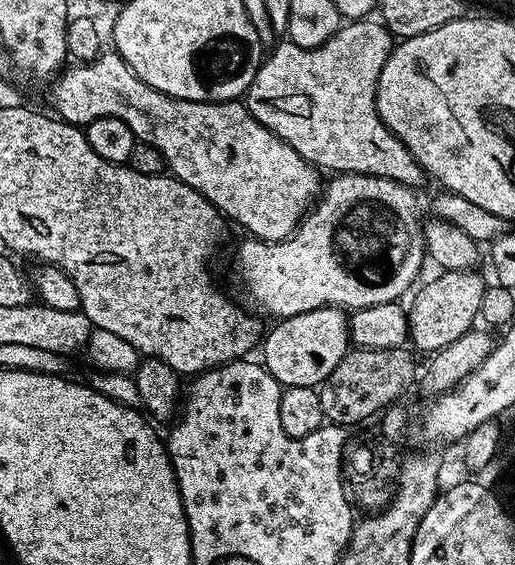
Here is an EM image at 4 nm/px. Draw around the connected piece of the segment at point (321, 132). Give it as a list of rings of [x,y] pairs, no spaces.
[[[365,17],[345,22],[325,43],[317,47],[299,47],[291,41],[283,42],[277,42],[269,55],[267,52],[254,81],[247,89],[248,114],[286,141],[317,169],[332,171],[328,173],[373,175],[420,189],[426,182],[424,170],[416,164],[410,149],[406,149],[399,137],[382,122],[376,108],[376,82],[394,46],[392,32],[375,18]]]

